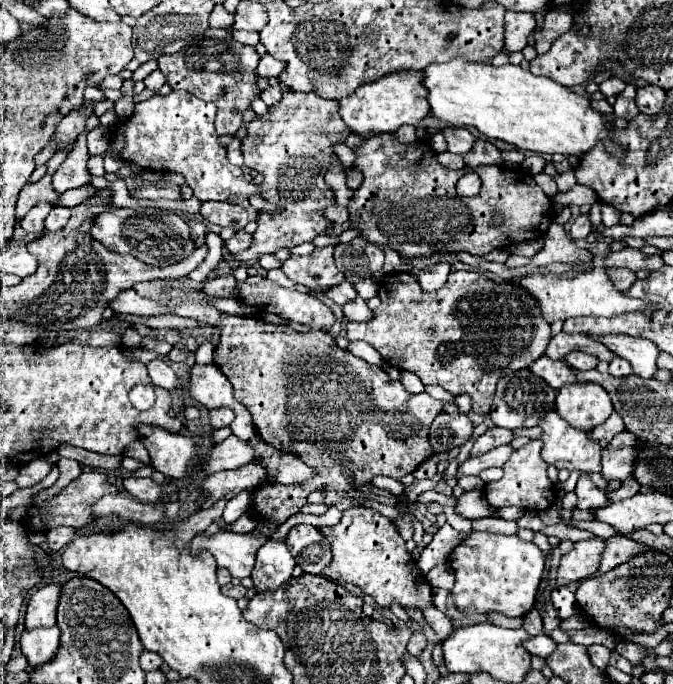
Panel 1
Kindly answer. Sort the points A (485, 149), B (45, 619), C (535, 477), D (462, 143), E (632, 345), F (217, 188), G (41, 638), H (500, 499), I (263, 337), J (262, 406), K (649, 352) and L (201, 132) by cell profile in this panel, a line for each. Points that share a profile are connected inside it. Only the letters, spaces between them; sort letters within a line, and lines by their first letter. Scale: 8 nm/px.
A
B
C H
D
E K
F L
G
I J

